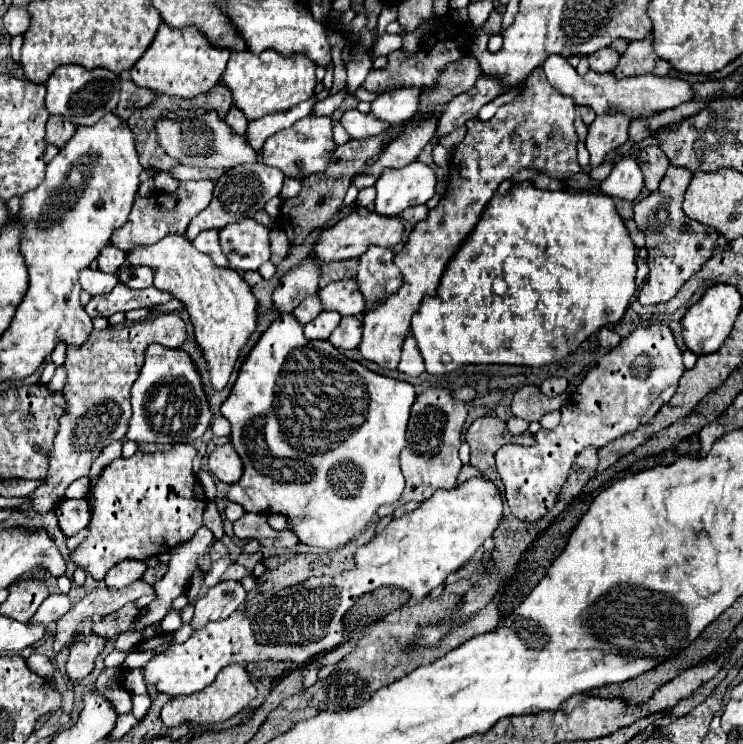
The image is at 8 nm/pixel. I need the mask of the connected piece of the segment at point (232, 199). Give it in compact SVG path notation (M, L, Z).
M263 162L243 164L243 166L237 166L237 168L227 170L215 182L215 194L213 194L211 204L191 220L191 224L187 226L185 236L189 240L193 240L203 230L211 230L211 228L221 230L223 226L227 226L231 222L239 222L239 220L245 220L245 218L253 218L255 212L265 206L265 202L269 202L273 196L277 196L281 192L283 178L285 176L281 176L281 170L279 168L271 168L271 166L263 164Z

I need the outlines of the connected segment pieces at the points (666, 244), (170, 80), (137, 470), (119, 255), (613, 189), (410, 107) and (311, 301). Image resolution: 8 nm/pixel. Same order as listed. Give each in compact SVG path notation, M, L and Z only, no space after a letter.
M669 166L657 192L651 192L647 198L635 204L635 224L645 234L645 246L649 250L649 276L637 296L639 304L643 306L669 302L677 290L711 258L715 240L719 238L711 228L685 220L681 212L681 200L691 176L693 174L685 172L685 168Z
M161 24L153 44L131 68L129 78L135 86L149 88L155 94L161 92L167 96L179 96L191 100L199 94L205 94L215 84L219 84L221 72L225 70L229 56L231 54L221 52L219 48L209 48L209 44L205 44L205 40L201 40L201 34L193 32L193 28L177 32L177 28L165 28L165 24Z
M175 444L169 452L137 452L131 458L119 458L105 466L97 478L97 484L93 486L95 502L89 534L85 542L81 542L79 548L71 554L71 560L95 580L103 580L105 574L121 560L147 560L191 540L191 536L203 526L203 510L207 504L203 488L199 486L191 468L195 454L197 450L191 444Z
M107 244L99 258L97 258L97 264L99 264L99 270L101 272L109 272L109 274L115 274L123 264L125 264L125 252L121 252L119 248L115 248L113 244Z
M623 156L611 170L611 174L601 182L601 192L611 198L635 200L643 188L643 176L637 168L635 158Z
M415 86L385 92L371 104L371 114L375 114L379 120L385 120L389 124L403 124L417 114L419 94L421 88Z
M317 294L315 296L309 296L305 298L295 310L293 310L293 316L297 318L299 324L309 324L313 318L317 318L321 314L321 300L317 300Z

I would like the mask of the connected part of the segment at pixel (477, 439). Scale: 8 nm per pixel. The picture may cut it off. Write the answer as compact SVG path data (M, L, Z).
M493 416L477 418L465 434L465 440L471 446L471 464L481 470L483 478L491 480L499 488L501 482L493 462L493 444L525 444L525 438L533 438L533 436L529 432L513 436L507 432L505 422Z

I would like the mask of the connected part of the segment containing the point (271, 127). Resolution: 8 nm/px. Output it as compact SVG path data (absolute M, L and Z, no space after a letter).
M309 98L309 100L293 106L293 108L287 110L287 112L269 114L269 116L265 116L265 118L259 118L259 120L251 122L249 128L245 130L245 134L247 134L247 138L249 138L249 146L251 146L255 152L259 152L261 146L263 146L263 142L265 142L271 134L275 134L275 132L279 132L279 130L283 130L283 128L289 128L293 122L309 116L313 104L315 104L315 100Z

